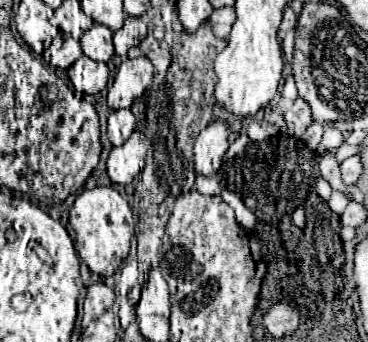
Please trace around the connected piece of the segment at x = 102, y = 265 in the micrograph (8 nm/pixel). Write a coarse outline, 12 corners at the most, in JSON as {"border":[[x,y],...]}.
{"border":[[114,187],[70,209],[76,251],[108,277],[130,251],[132,209]]}

